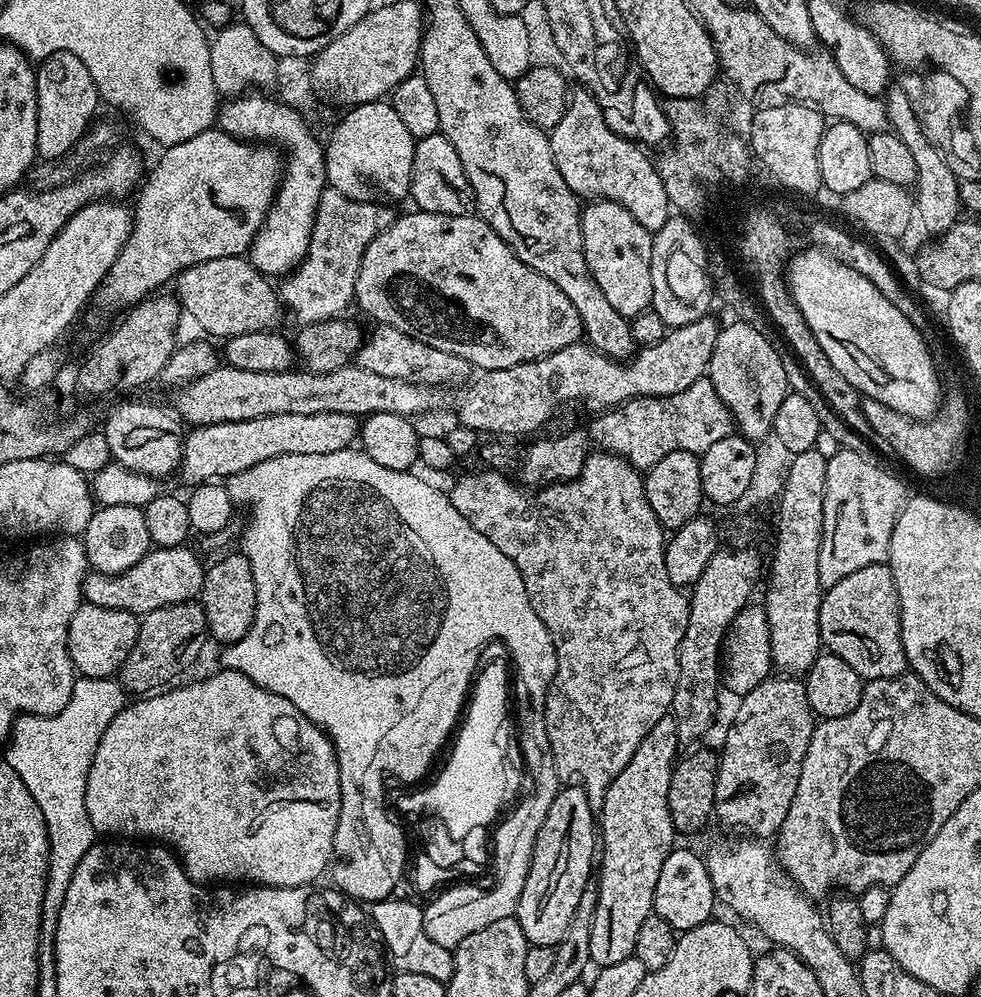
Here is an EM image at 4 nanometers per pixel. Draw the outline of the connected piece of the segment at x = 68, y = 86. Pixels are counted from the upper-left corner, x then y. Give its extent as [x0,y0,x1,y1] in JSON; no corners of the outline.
[36,52,101,162]

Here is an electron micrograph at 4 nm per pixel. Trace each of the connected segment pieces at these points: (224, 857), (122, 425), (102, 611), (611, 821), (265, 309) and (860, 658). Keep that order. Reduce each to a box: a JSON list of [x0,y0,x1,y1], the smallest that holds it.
[[84,670,342,888],[102,400,184,478],[68,602,140,680],[590,714,681,969],[175,256,284,340],[818,564,908,682]]

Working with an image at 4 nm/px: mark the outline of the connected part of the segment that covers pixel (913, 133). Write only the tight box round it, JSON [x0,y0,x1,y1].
[884,86,962,234]

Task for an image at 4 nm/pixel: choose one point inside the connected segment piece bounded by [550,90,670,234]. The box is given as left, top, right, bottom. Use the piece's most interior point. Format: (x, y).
(596, 162)

